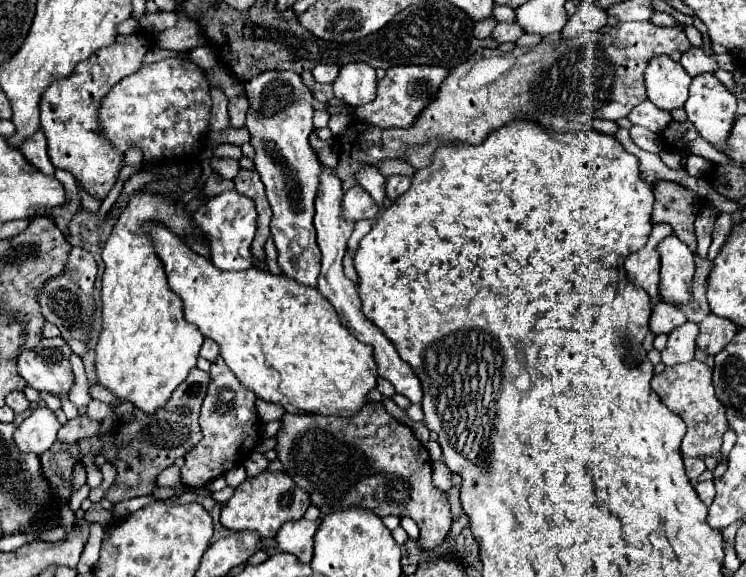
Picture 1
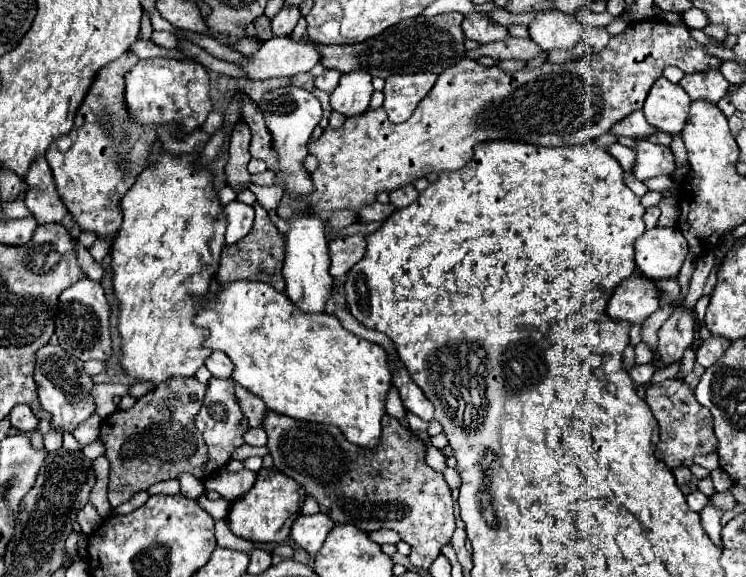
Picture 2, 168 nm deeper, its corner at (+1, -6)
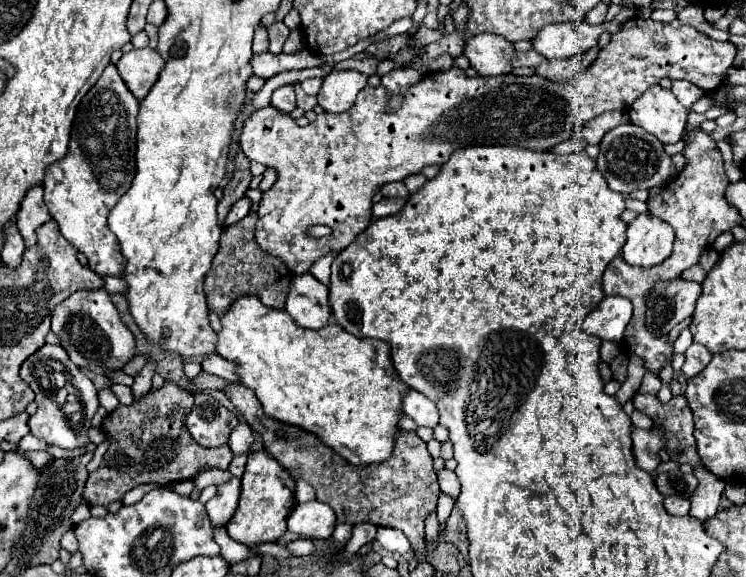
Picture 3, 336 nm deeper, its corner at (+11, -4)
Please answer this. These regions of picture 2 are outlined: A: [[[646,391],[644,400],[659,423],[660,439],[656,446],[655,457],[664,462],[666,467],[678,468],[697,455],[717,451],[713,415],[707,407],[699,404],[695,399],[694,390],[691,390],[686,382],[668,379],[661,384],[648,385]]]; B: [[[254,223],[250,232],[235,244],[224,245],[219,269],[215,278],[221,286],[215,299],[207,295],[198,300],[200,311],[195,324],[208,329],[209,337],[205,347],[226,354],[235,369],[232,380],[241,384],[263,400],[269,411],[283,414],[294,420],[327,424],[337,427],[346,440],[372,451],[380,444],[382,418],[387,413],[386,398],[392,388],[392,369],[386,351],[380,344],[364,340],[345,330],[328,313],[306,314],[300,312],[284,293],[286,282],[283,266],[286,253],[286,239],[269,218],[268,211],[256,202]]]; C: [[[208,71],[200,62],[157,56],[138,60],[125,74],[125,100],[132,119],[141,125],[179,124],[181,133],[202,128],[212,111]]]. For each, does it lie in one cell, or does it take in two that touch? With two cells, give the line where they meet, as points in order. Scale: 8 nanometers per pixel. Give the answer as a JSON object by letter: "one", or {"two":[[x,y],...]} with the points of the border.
{"A":"one","B":{"two":[[221,287],[236,279],[249,279],[264,281],[283,293]]},"C":"one"}

